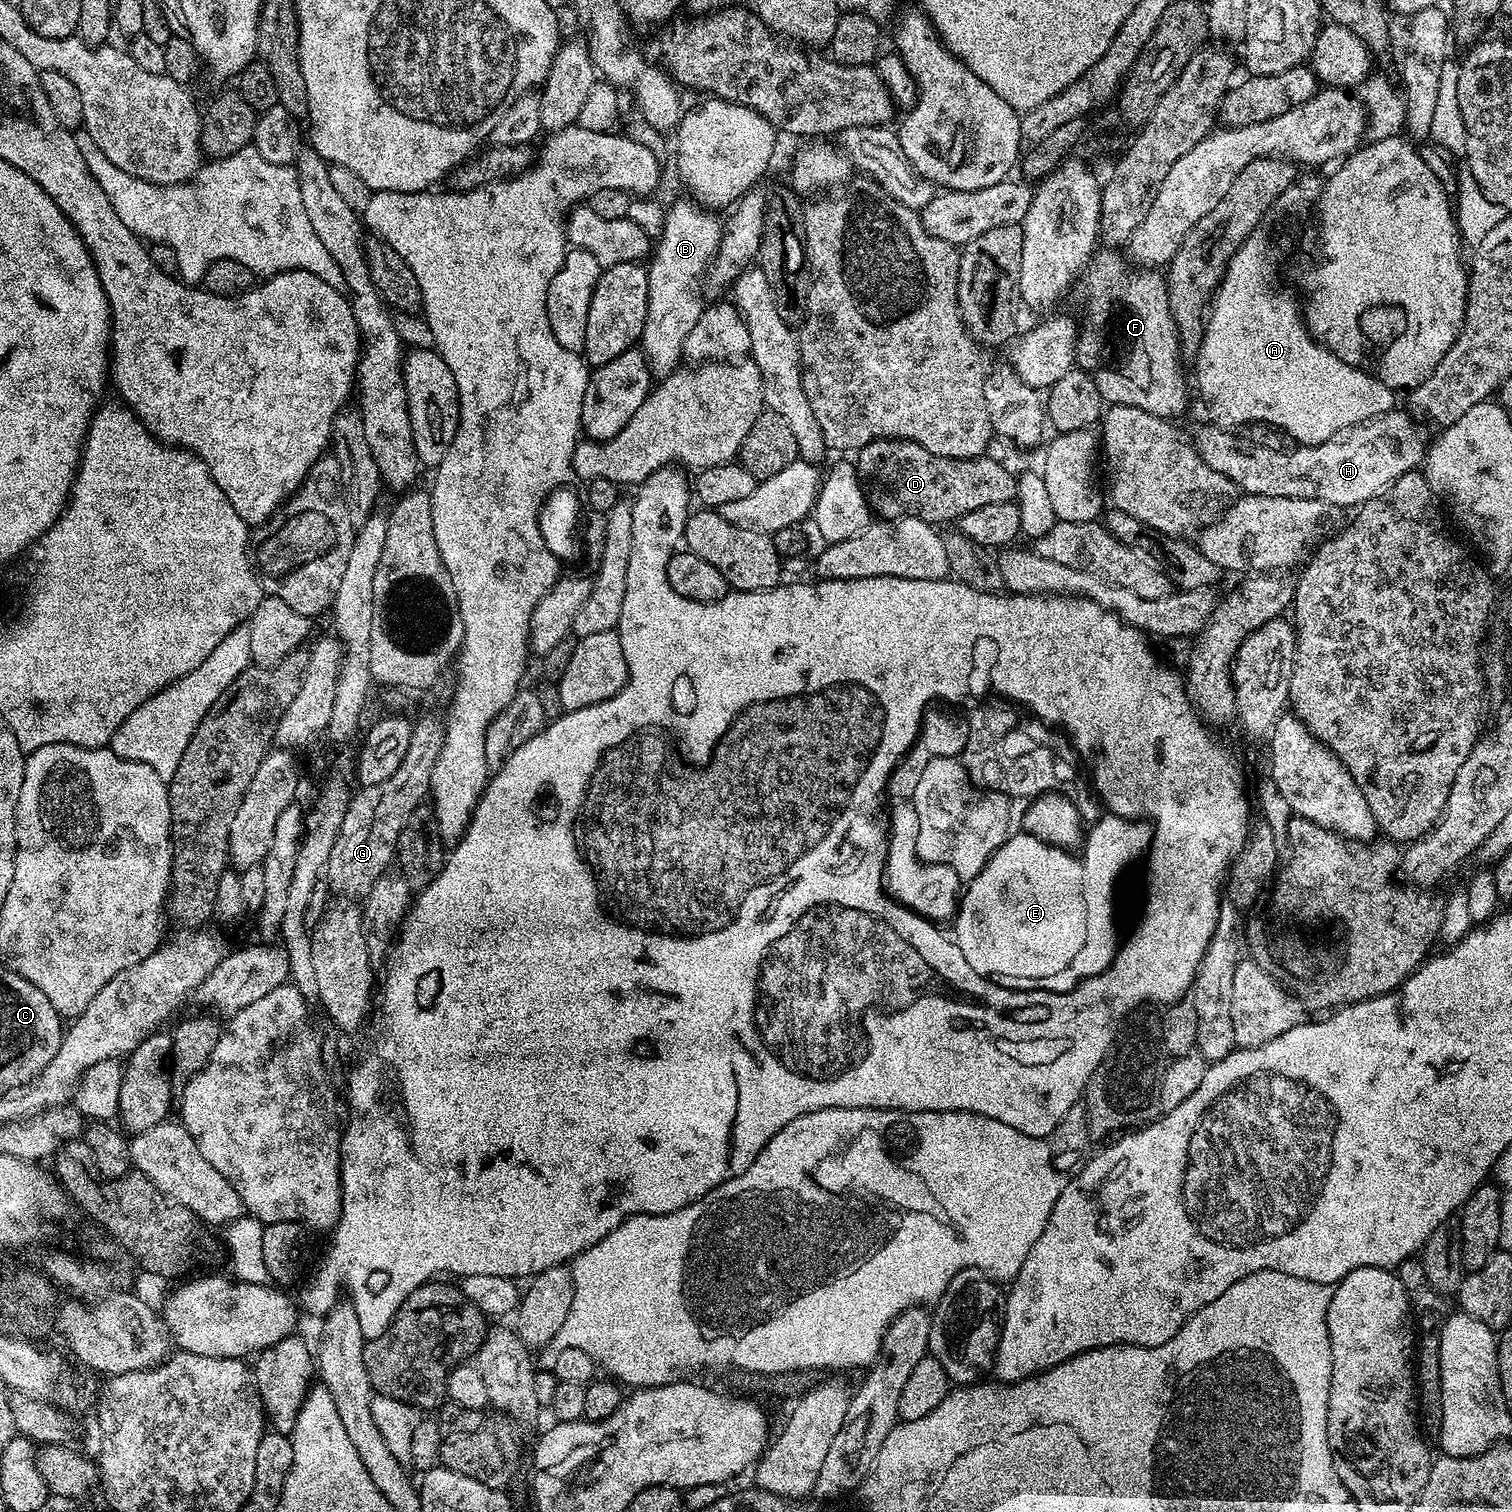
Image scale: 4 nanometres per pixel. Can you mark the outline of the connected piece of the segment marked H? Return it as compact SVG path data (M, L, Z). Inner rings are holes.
M1399 410L1376 416L1322 444L1298 446L1289 452L1280 448L1255 448L1243 444L1236 437L1239 435L1229 429L1211 427L1197 430L1195 450L1210 470L1218 470L1218 474L1230 478L1241 493L1321 500L1326 506L1337 504L1340 508L1359 506L1390 490L1404 472L1419 469L1426 455L1426 440L1424 444L1419 426Z

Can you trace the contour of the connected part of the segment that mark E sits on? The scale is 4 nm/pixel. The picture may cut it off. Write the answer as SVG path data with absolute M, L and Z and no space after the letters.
M1028 835L1021 836L1017 840L1012 840L1012 844L1008 844L1008 848L1004 848L1004 852L1000 852L1000 856L996 856L996 860L988 862L988 872L980 872L978 875L966 884L963 889L962 895L958 901L958 911L954 917L954 925L956 924L956 933L954 933L954 939L958 947L962 950L962 958L966 958L966 962L970 962L970 970L974 970L980 976L985 978L1003 978L1008 982L1016 982L1012 980L1048 980L1051 976L1056 976L1060 972L1060 904L1064 904L1064 944L1068 948L1073 948L1073 950L1079 949L1081 938L1086 932L1086 906L1084 905L1084 870L1079 859L1076 860L1069 851L1063 848L1052 847L1051 844L1046 844L1039 840L1036 836Z

